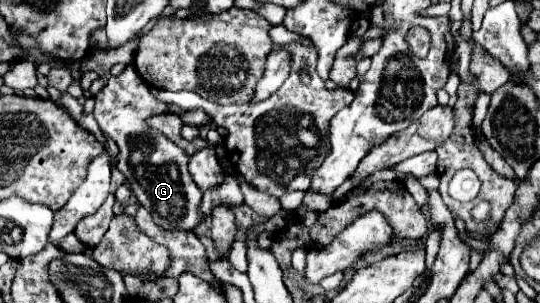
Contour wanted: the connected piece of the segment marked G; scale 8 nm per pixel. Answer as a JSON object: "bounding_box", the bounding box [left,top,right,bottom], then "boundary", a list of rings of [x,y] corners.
{"bounding_box":[94,64,202,230],"boundary":[[[128,64],[120,76],[110,76],[108,84],[94,98],[94,118],[102,132],[118,144],[118,170],[126,176],[128,188],[140,206],[144,206],[152,214],[152,220],[164,230],[194,230],[200,222],[198,204],[202,190],[188,172],[188,156],[160,130],[152,130],[144,122],[148,116],[166,112],[168,104],[150,94],[148,84],[132,64]]]}

